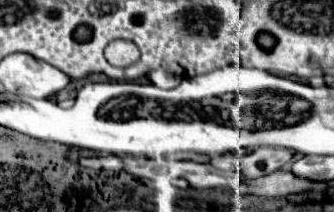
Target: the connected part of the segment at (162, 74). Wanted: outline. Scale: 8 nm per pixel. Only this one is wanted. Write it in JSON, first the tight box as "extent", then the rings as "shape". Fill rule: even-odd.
{"extent":[149,69,181,89],"shape":[[[161,69],[151,71],[151,73],[149,73],[149,79],[151,79],[153,85],[157,85],[157,87],[161,87],[161,89],[173,89],[173,87],[177,87],[179,81],[181,81],[179,77],[169,75],[167,71],[161,71]]]}

